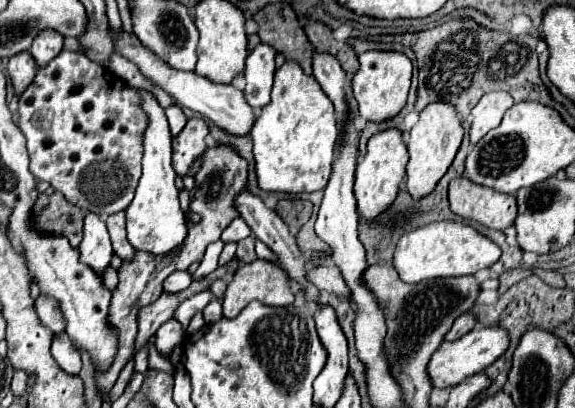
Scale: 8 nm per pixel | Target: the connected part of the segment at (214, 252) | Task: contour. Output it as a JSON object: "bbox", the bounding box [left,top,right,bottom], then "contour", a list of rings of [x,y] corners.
{"bbox":[193,240,225,278],"contour":[[[217,240],[211,246],[207,246],[207,252],[205,252],[205,256],[203,256],[197,272],[193,274],[193,278],[199,278],[201,274],[207,274],[207,272],[211,274],[211,270],[215,270],[219,266],[219,254],[221,254],[223,246],[225,246],[223,240]]]}

